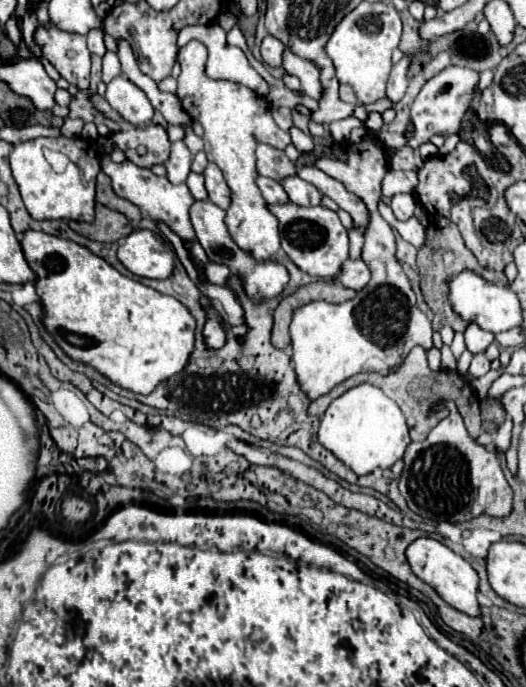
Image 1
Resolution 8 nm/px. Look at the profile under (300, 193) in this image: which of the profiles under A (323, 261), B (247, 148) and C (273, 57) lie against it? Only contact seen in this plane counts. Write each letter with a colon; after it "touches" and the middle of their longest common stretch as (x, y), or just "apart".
A: touches (303, 205)
B: apart
C: apart

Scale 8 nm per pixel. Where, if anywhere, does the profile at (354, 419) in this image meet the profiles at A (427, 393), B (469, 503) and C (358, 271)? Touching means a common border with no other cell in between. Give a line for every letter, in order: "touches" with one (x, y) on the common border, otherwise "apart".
A: touches (383, 393)
B: touches (405, 449)
C: apart

